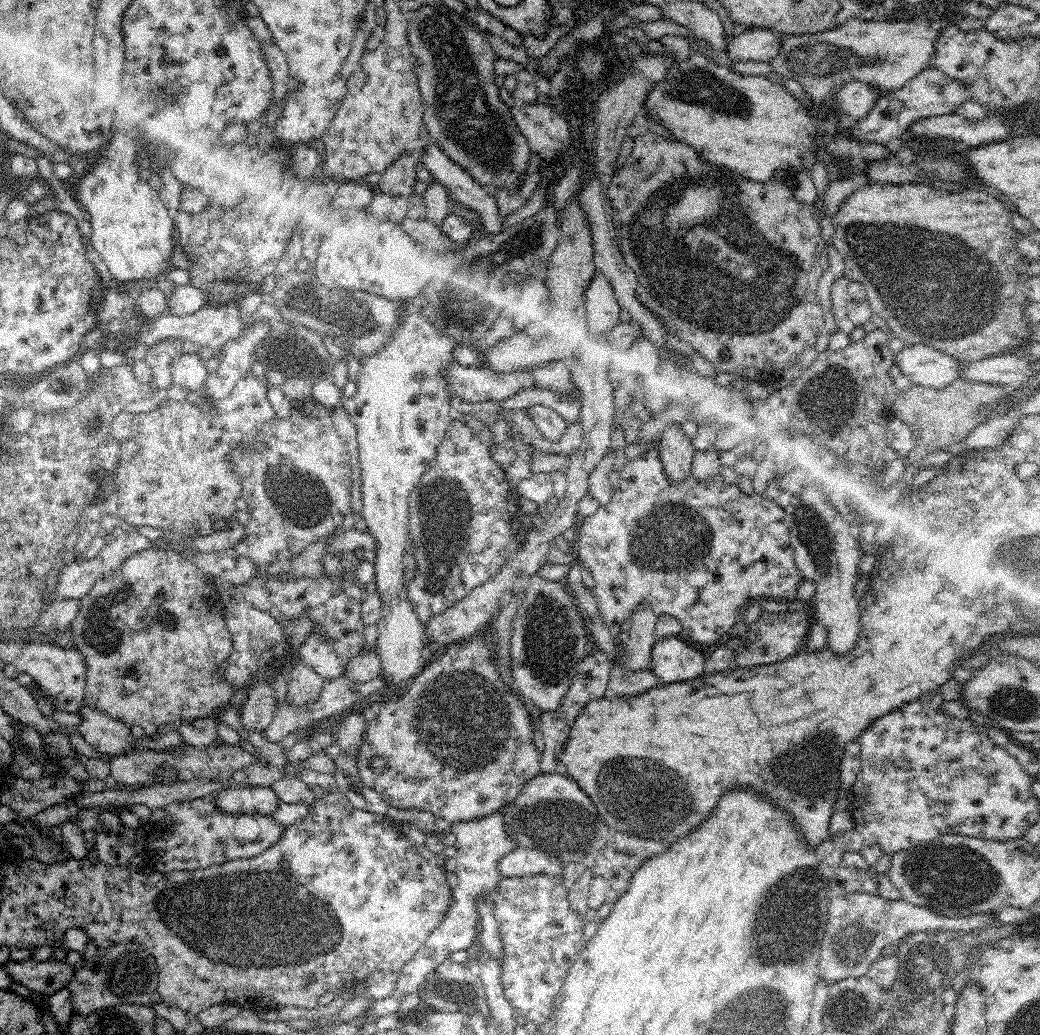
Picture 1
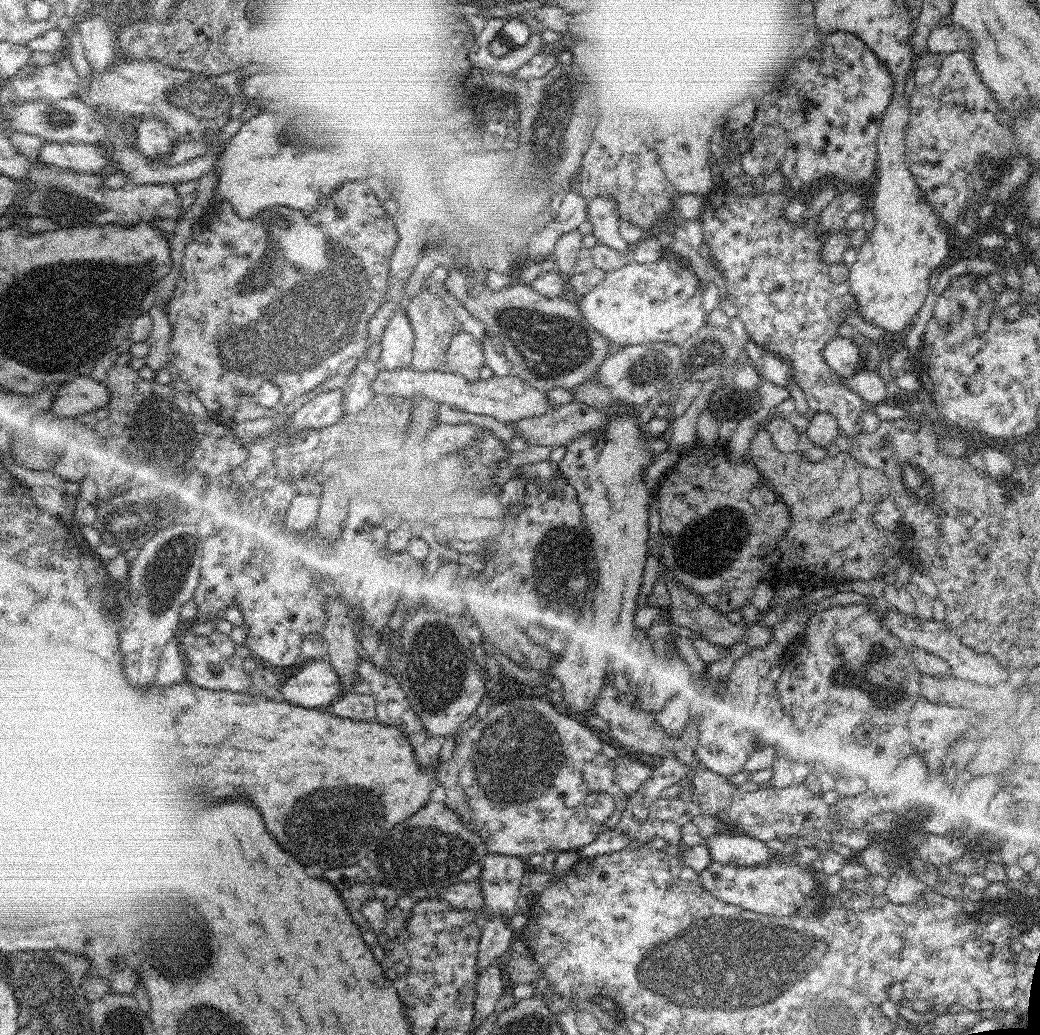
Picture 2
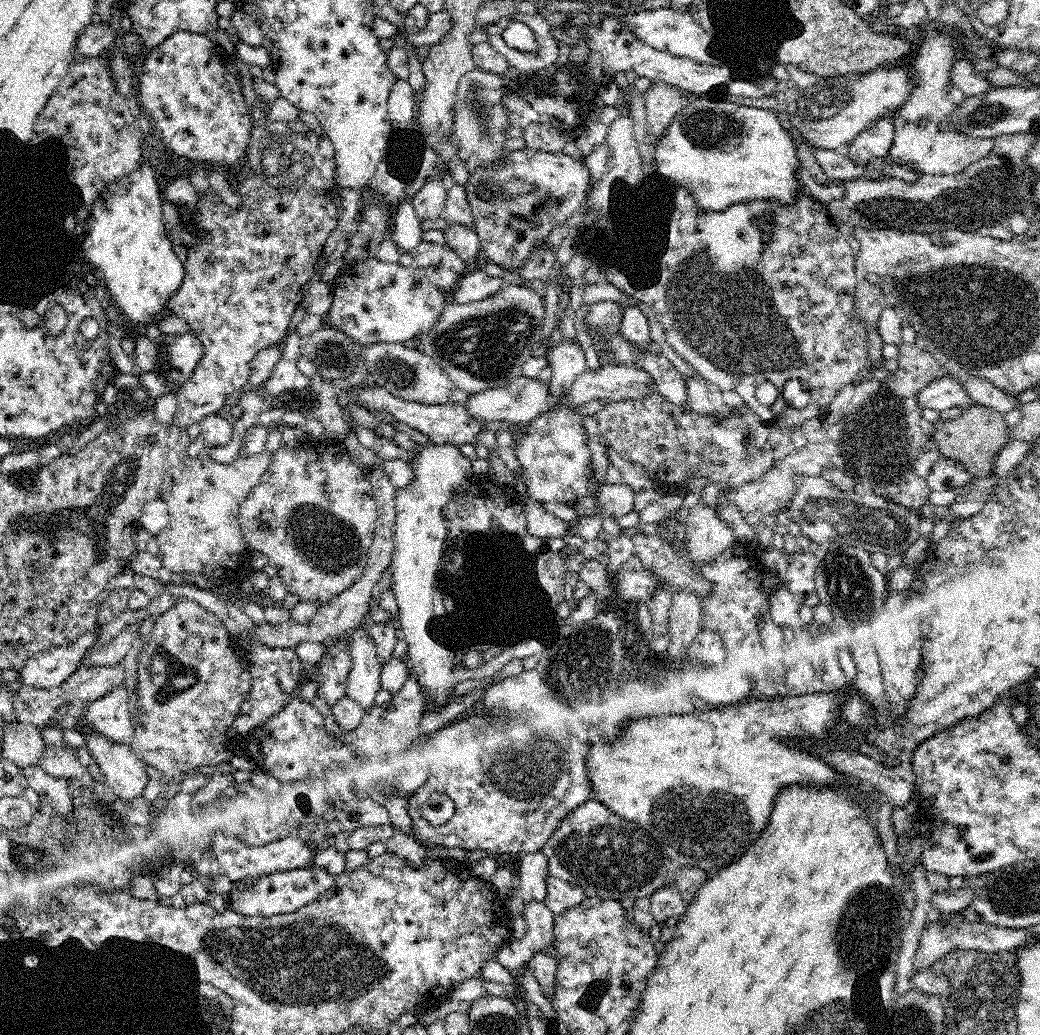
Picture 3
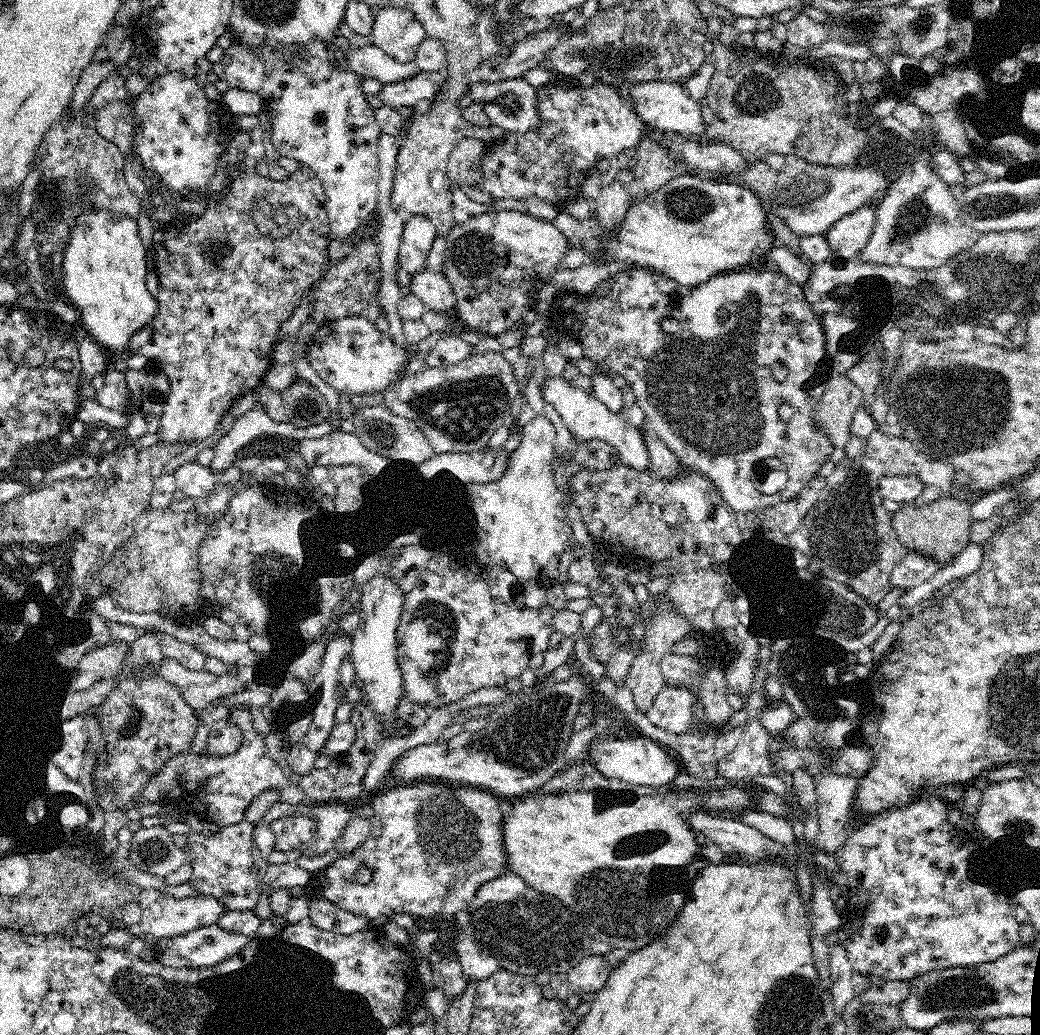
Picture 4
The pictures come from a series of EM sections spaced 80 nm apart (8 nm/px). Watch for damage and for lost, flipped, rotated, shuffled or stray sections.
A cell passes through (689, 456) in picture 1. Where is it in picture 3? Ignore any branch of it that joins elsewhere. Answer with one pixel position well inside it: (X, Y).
(708, 536)

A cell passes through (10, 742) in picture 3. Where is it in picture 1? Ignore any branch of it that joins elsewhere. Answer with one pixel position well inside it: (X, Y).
(18, 702)

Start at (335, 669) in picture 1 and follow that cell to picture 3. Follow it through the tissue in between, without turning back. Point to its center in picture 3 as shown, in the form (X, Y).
(363, 684)

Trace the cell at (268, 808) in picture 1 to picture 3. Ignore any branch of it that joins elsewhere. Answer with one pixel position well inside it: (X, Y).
(237, 860)

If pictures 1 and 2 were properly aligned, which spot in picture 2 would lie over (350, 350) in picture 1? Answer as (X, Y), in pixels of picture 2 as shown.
(659, 399)

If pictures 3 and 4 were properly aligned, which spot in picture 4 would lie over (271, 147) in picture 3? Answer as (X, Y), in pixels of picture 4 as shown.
(262, 197)

